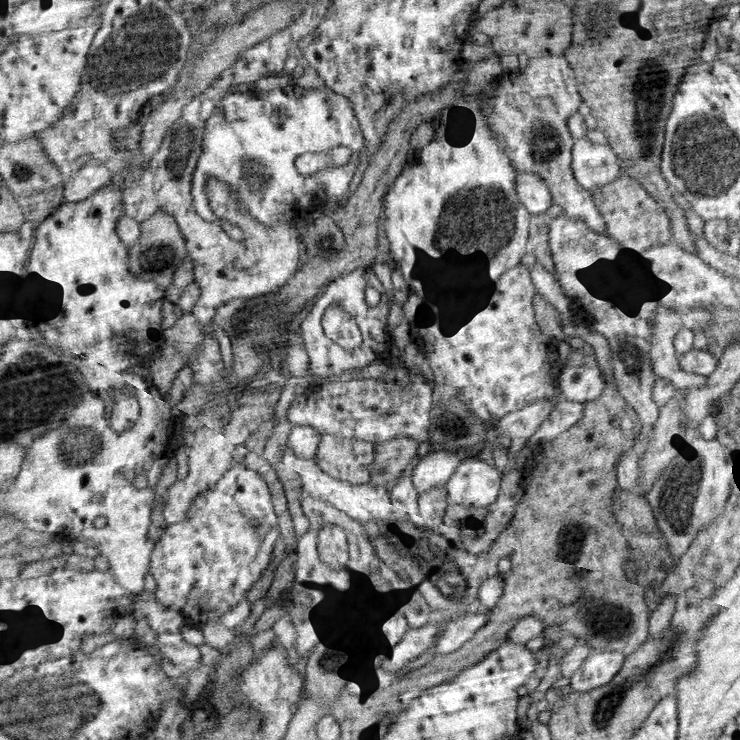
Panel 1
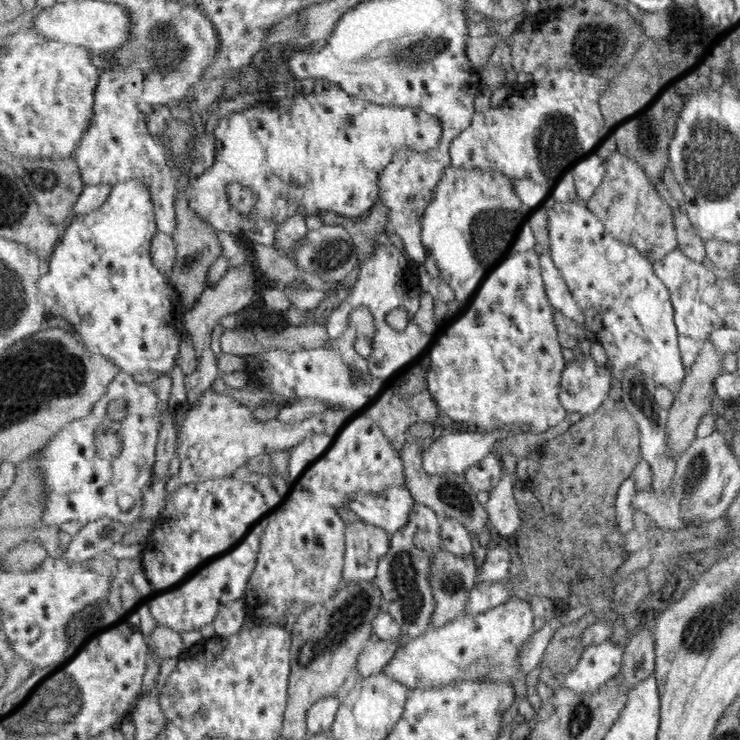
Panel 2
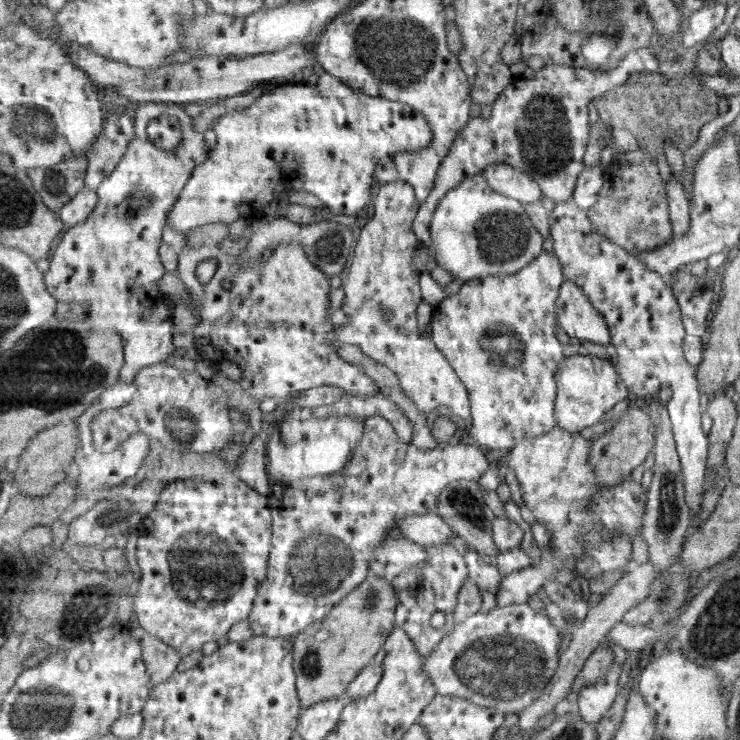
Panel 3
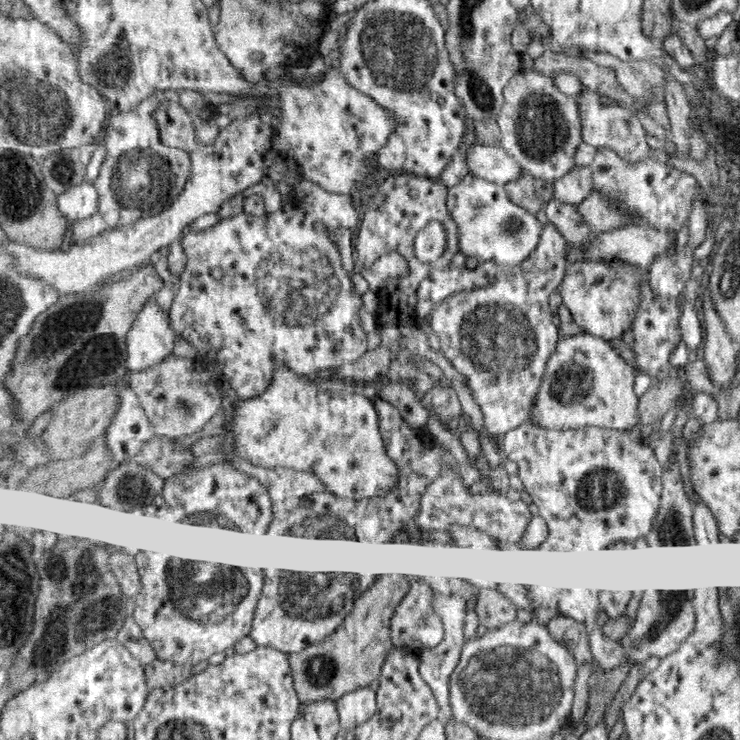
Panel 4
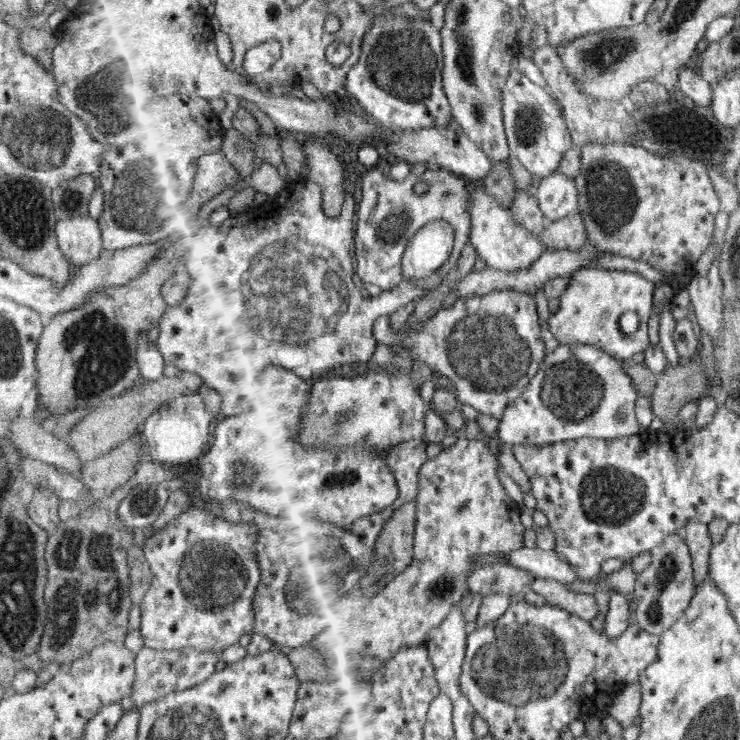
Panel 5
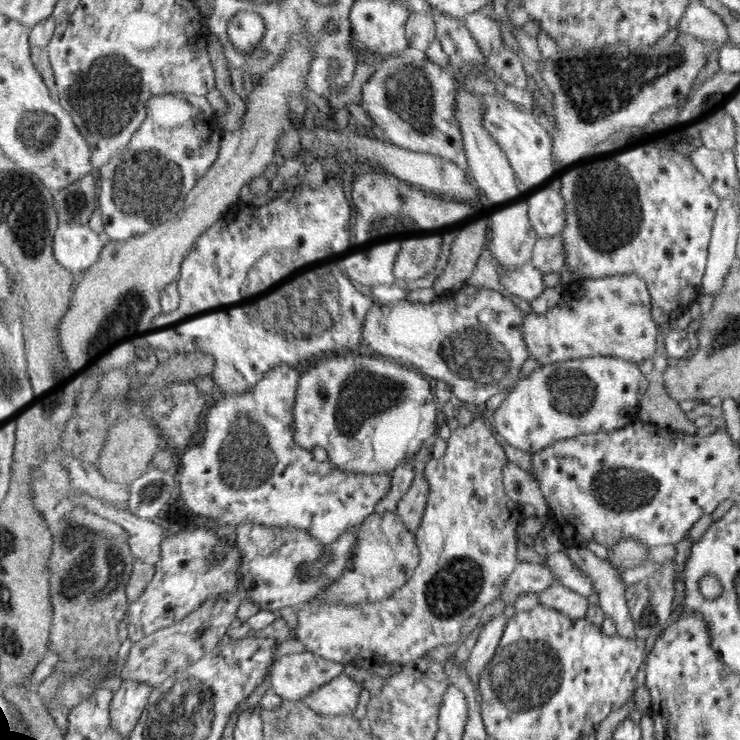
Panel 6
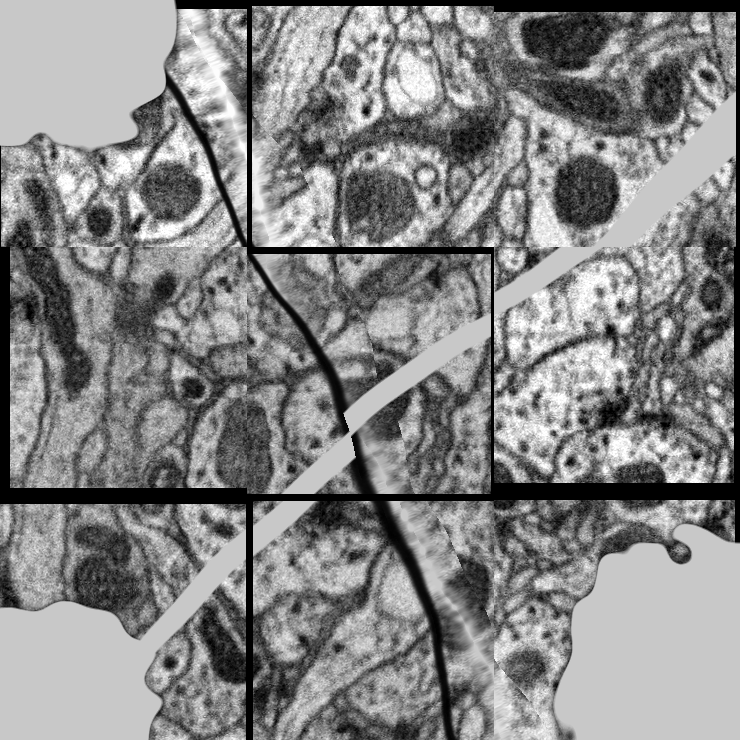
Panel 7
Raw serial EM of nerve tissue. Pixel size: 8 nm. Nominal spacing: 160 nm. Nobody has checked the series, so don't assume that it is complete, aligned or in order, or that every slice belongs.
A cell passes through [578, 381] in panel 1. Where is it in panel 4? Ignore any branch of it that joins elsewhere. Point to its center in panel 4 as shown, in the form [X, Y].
[586, 385]

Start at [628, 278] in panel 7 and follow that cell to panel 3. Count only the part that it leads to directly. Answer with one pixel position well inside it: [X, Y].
[578, 316]

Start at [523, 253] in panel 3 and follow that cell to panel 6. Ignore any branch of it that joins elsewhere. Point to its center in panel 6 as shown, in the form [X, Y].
[527, 282]

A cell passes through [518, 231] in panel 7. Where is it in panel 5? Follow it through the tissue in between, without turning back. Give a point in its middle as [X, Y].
[557, 195]

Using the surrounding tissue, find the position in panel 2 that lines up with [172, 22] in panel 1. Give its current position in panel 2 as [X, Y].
[181, 33]

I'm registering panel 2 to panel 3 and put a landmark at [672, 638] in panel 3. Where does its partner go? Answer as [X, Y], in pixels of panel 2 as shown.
[669, 635]

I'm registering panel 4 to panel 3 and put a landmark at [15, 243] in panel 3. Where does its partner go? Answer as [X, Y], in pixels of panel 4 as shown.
[16, 227]

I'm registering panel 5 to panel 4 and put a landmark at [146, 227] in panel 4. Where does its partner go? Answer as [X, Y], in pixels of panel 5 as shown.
[147, 248]

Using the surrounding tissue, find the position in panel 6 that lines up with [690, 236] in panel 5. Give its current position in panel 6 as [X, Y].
[690, 246]

